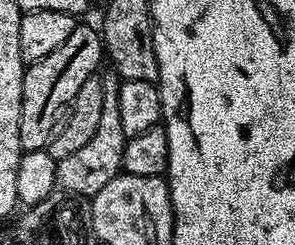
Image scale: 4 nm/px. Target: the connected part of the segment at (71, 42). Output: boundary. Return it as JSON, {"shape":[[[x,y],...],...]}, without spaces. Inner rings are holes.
{"shape":[[[76,25],[68,41],[64,41],[60,49],[55,49],[53,53],[48,53],[48,57],[29,64],[23,70],[20,109],[20,145],[23,151],[41,151],[49,148],[50,140],[54,138],[56,124],[64,109],[69,108],[80,85],[95,78],[97,71],[94,70],[101,63],[104,63],[104,48],[99,28]]]}

